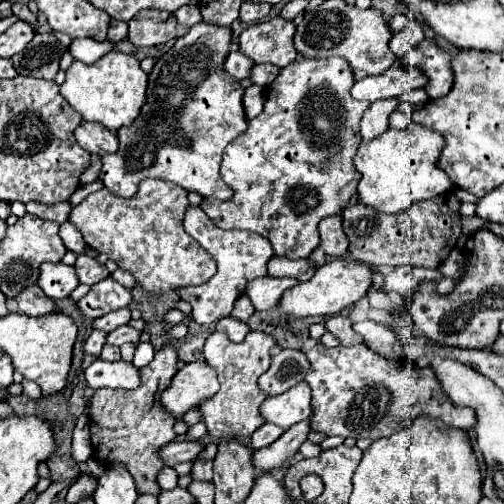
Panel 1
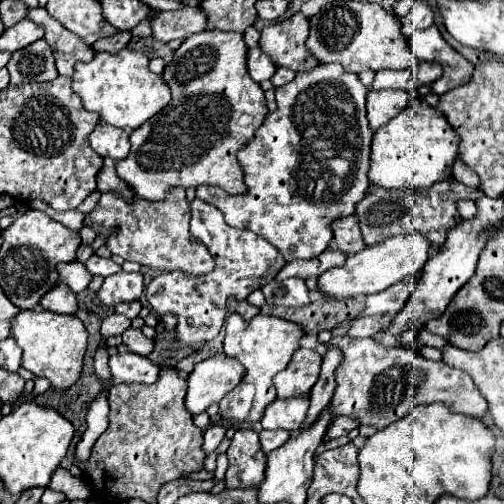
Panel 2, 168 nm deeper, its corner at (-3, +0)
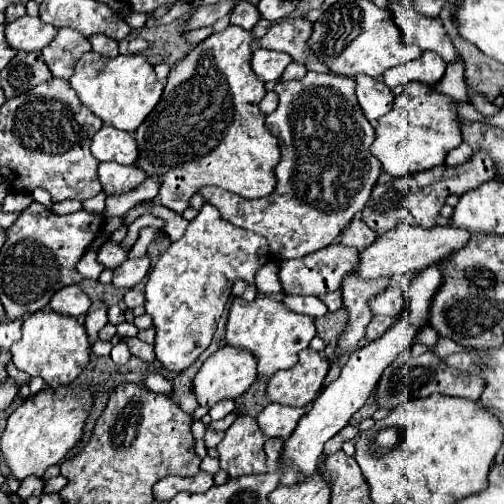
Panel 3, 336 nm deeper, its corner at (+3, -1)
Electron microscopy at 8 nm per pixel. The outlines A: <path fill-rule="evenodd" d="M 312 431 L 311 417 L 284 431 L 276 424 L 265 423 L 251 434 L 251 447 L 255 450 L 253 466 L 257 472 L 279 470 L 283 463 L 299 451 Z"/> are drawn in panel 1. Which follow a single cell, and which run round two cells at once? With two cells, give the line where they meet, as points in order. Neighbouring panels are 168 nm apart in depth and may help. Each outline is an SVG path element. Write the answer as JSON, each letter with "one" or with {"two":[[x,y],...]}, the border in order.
{"A":{"two":[[285,431],[269,445],[255,450]]}}

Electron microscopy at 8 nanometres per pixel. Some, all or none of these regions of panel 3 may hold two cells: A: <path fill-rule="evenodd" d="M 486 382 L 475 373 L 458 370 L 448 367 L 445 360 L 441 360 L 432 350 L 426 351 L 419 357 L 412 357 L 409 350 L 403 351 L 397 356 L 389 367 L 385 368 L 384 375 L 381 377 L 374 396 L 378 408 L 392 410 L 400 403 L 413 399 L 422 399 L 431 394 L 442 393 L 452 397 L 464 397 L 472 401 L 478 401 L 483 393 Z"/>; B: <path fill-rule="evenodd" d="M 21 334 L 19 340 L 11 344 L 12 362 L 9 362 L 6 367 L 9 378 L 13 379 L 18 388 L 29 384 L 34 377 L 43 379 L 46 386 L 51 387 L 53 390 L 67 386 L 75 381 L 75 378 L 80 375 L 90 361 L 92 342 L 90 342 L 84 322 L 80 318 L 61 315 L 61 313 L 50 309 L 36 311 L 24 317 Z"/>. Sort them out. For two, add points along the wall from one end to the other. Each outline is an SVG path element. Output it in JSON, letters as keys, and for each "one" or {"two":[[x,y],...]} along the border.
{"A":"one","B":{"two":[[12,361],[20,370],[23,370],[32,377]]}}

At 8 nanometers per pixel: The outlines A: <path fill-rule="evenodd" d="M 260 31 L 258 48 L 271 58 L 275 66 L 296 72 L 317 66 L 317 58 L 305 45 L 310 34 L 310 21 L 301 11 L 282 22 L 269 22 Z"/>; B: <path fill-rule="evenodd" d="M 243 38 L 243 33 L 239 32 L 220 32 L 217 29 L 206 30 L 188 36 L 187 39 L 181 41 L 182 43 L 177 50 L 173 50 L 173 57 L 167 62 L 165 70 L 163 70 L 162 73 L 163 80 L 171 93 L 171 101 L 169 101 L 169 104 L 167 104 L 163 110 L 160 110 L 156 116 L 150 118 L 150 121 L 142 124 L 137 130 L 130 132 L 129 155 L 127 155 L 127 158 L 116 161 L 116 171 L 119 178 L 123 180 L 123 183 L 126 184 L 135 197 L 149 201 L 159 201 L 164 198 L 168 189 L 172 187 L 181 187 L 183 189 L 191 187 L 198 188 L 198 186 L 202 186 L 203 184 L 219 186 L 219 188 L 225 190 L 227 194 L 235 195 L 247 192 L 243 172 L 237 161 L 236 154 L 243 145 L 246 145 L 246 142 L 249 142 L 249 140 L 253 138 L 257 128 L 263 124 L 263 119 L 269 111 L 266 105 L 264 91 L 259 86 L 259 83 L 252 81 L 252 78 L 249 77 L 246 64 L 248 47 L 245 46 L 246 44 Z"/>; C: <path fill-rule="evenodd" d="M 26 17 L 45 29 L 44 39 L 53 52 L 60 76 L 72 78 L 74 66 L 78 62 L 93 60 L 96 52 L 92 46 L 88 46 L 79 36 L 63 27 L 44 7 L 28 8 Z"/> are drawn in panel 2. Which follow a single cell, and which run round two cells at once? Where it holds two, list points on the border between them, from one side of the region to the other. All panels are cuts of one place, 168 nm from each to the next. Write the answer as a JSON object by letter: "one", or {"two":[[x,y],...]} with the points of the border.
{"A":"one","B":"one","C":"one"}

